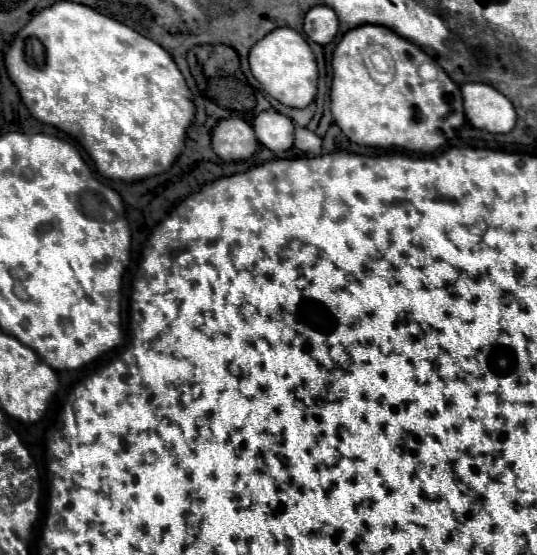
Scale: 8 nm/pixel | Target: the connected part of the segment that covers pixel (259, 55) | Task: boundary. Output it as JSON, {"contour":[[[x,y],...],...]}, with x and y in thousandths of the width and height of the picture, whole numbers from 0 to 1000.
{"contour":[[[540,49],[510,52],[466,88],[466,128],[484,150],[484,157],[525,189],[566,196],[588,175],[592,121],[585,95],[566,74],[566,67]]]}

